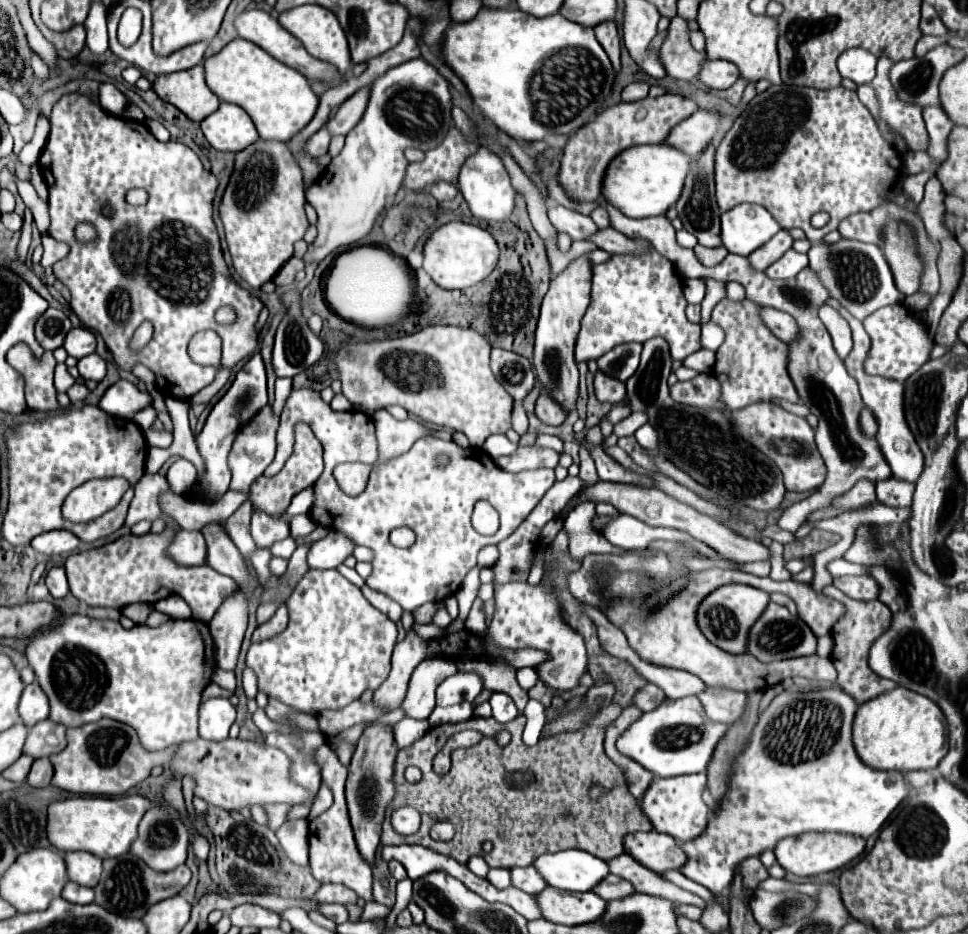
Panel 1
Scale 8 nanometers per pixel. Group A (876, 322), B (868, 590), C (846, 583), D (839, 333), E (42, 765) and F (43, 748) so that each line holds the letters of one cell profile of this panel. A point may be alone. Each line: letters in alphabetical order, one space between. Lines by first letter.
A
B C
D
E
F

